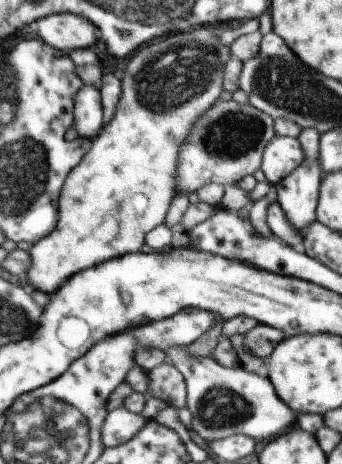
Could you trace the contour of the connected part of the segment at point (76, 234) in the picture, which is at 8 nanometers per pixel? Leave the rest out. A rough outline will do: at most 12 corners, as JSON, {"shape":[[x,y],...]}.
{"shape":[[217,28],[133,54],[64,181],[29,290],[137,253],[219,99]]}

